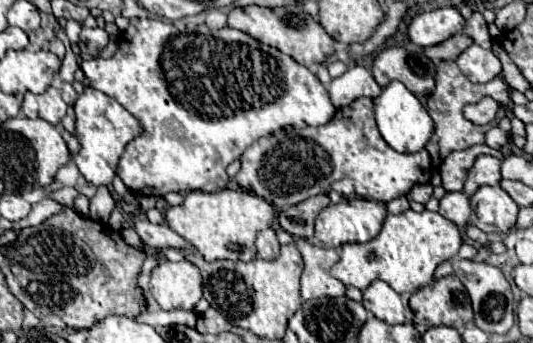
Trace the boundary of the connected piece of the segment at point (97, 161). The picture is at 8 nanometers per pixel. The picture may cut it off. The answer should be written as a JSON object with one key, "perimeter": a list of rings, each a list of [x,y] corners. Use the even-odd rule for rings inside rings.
{"perimeter":[[[84,87],[78,101],[74,103],[74,111],[76,111],[76,137],[82,145],[80,153],[74,155],[74,163],[78,165],[84,179],[90,181],[92,185],[96,187],[110,185],[116,175],[118,159],[126,143],[130,143],[130,139],[140,135],[142,127],[118,101],[110,99],[108,95],[92,87]]]}

